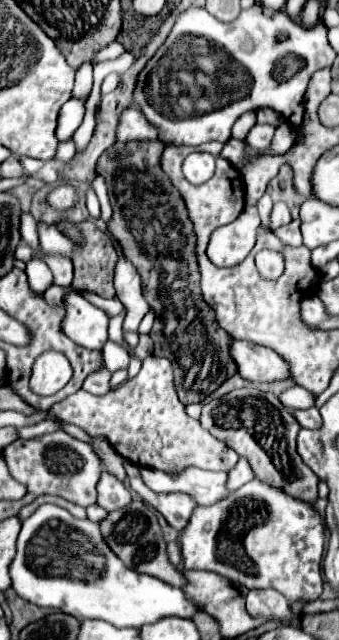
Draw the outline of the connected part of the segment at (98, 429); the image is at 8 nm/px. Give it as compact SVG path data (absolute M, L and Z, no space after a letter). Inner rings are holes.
M147 356L141 372L119 388L103 396L79 390L53 404L51 412L55 412L61 420L83 428L91 436L107 438L115 452L135 466L157 468L169 474L179 474L187 466L211 472L229 472L239 460L233 448L219 442L215 436L205 432L197 420L185 414L185 406L179 402L175 392L173 366L161 356Z

